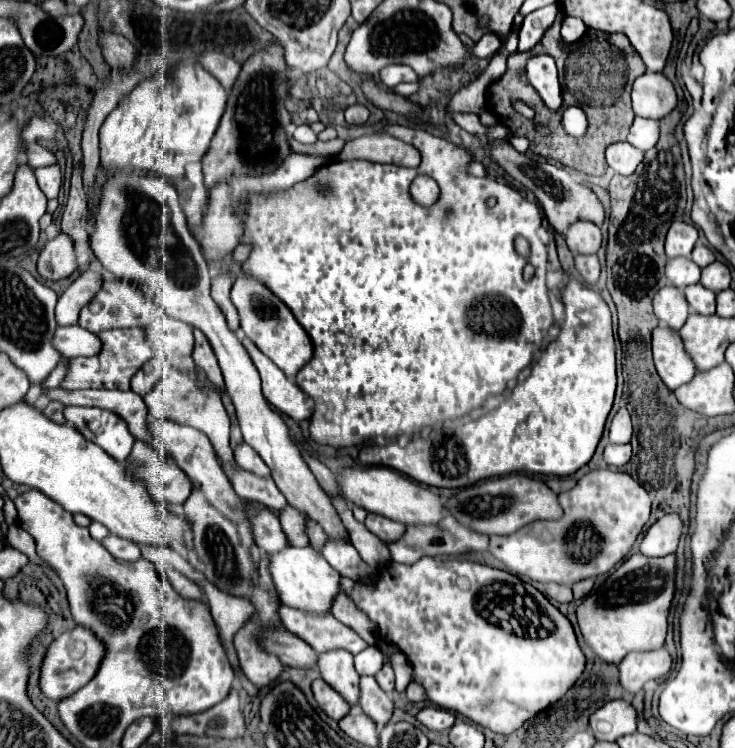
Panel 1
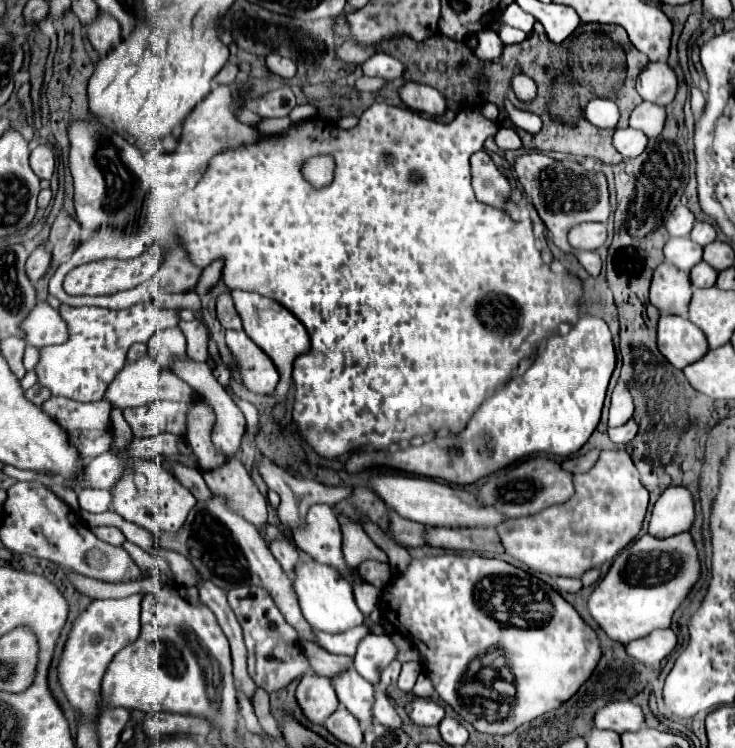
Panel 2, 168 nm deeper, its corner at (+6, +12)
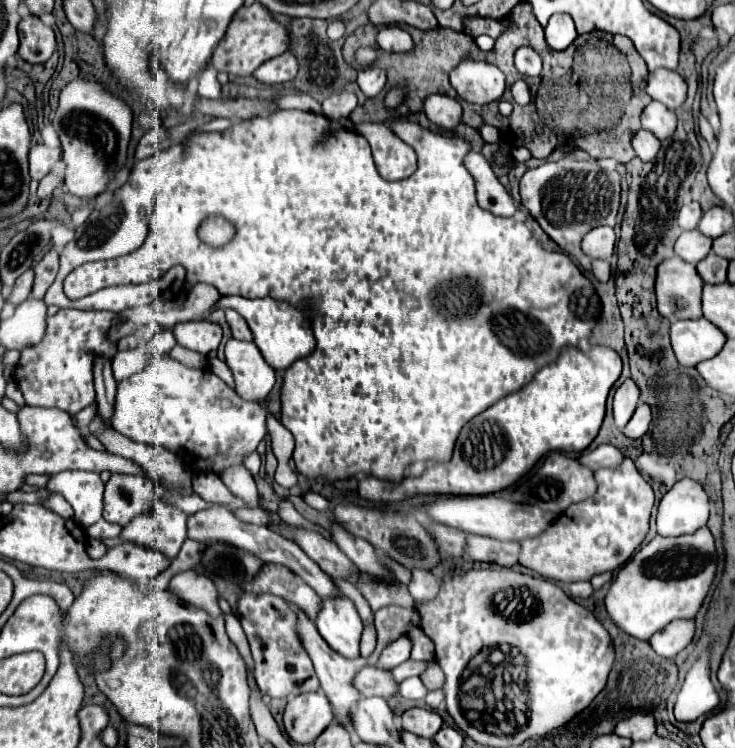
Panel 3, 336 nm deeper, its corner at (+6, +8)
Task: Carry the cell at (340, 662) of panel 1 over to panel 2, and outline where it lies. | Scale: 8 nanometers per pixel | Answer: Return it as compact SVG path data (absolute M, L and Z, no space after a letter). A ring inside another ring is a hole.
M346 668L340 676L332 678L336 696L344 708L348 708L362 724L370 720L370 706L374 702L374 690L368 680L358 676L354 668Z

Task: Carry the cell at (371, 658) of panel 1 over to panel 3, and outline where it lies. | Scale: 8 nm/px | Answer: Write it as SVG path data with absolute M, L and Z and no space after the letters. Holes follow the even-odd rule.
M402 636L398 640L394 640L392 644L388 644L378 660L378 668L384 668L384 670L392 670L396 668L398 664L406 662L410 658L410 652L412 652L412 644L410 644L410 638L408 636Z

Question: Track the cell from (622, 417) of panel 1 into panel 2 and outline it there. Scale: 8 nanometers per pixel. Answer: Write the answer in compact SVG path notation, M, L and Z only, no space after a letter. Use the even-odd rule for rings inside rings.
M618 382L614 392L612 392L612 402L610 402L610 414L608 414L608 426L622 426L632 418L634 412L634 402L628 386L624 382Z

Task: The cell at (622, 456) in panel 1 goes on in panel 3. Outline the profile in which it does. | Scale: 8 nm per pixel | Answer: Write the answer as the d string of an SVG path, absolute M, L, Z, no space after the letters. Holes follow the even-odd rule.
M640 402L638 408L636 408L636 412L634 412L634 416L626 424L624 434L628 438L640 438L640 436L644 436L648 432L650 422L652 422L652 410L650 410L650 406L646 402Z

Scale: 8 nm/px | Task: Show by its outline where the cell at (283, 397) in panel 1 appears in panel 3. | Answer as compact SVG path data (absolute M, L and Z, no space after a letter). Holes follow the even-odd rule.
M234 338L228 340L226 364L234 376L234 390L244 400L262 400L276 382L274 370L270 364L266 364L262 352L254 342L240 342Z

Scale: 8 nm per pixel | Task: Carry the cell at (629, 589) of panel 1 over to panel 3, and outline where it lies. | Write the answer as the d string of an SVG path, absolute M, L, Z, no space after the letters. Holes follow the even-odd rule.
M700 528L694 534L678 536L678 538L664 538L656 536L652 542L644 544L618 572L618 576L612 580L612 586L606 594L606 610L610 618L616 622L616 626L624 632L628 632L634 638L648 640L654 632L662 630L666 624L670 624L676 618L694 618L710 590L710 584L718 570L718 550L714 536L708 528Z

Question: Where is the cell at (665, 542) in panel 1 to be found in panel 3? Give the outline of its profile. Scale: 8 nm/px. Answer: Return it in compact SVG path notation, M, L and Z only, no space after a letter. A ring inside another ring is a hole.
M690 478L678 480L660 500L656 526L662 536L692 534L706 526L710 500L704 488Z

